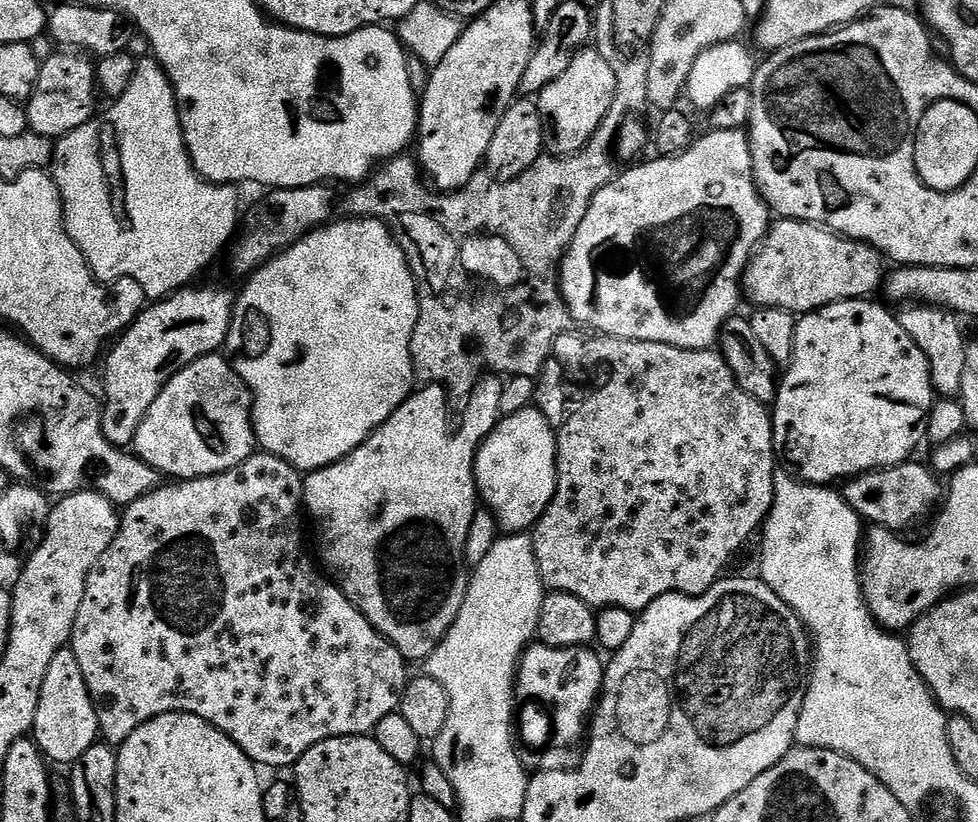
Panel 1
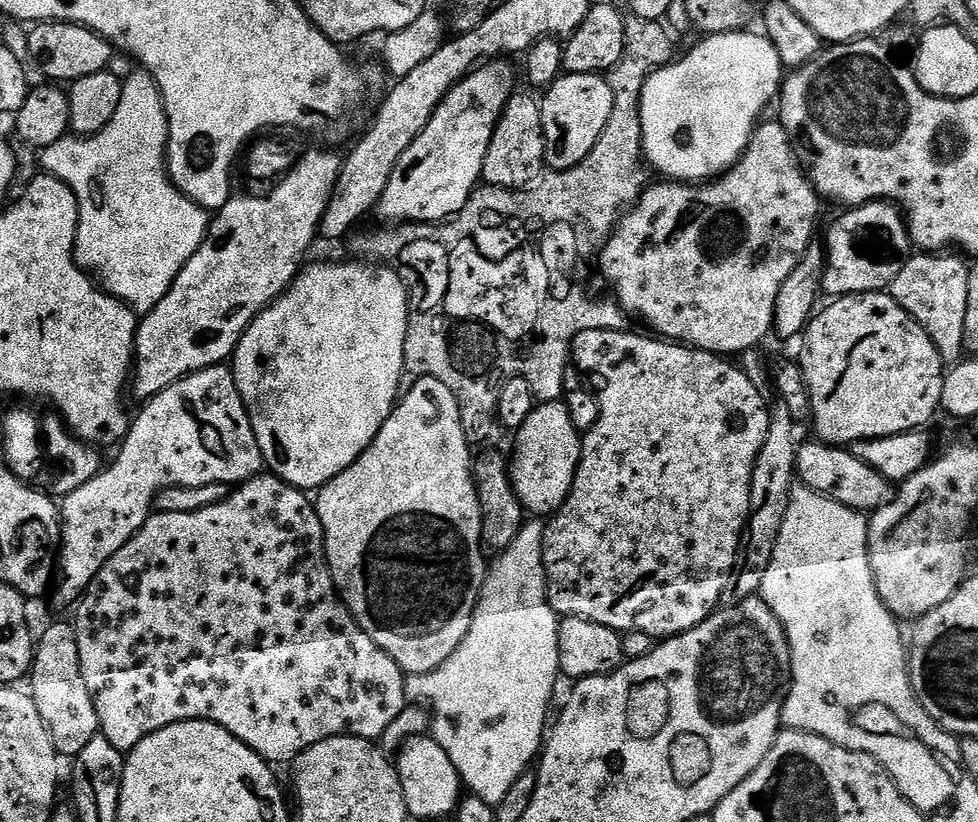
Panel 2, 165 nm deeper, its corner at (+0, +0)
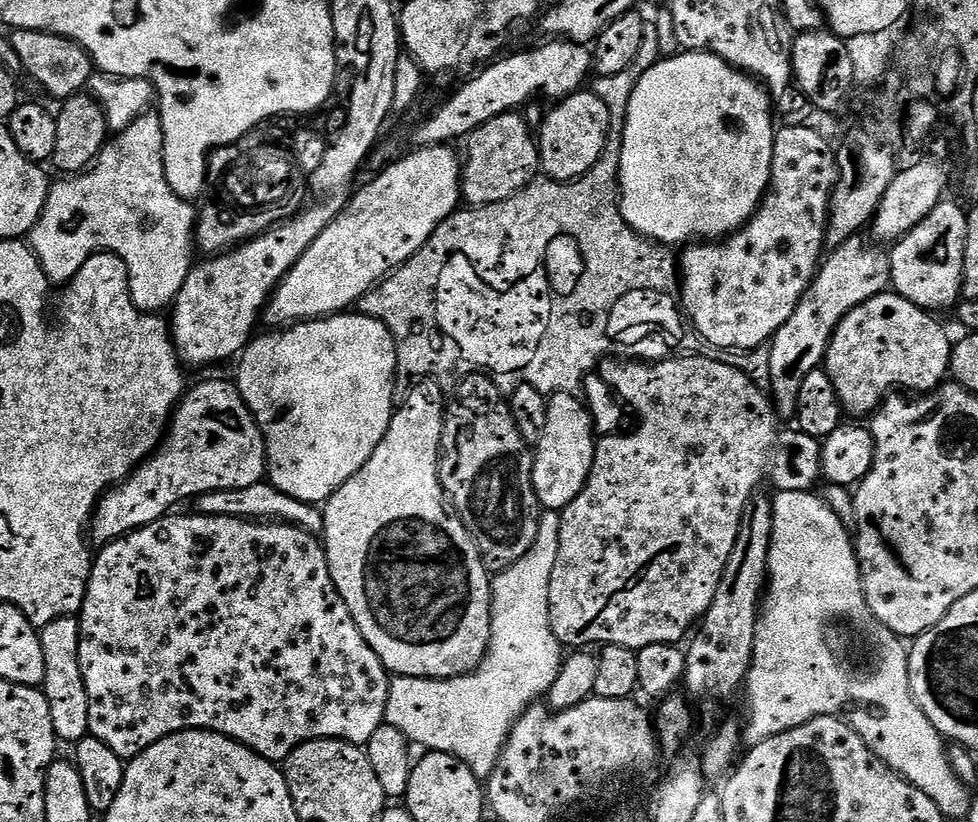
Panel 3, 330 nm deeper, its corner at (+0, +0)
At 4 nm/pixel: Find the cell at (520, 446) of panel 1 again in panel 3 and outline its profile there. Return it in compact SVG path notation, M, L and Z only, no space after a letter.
M553 392L548 396L548 409L542 426L542 438L534 445L532 473L534 490L540 499L541 509L560 512L586 486L590 470L594 466L596 441L598 437L592 429L592 419L579 395L570 392Z

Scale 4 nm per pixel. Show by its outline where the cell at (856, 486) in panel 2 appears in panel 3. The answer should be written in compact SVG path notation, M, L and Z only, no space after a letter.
M676 354L667 360L655 362L629 362L624 358L609 358L600 361L598 375L610 385L612 391L631 411L633 408L640 415L640 425L633 432L625 431L623 434L601 436L597 439L594 466L590 470L590 478L582 494L578 494L578 498L574 498L574 502L570 502L570 506L560 512L558 562L554 562L554 574L550 578L550 626L558 642L568 650L588 650L592 648L591 644L613 644L633 650L655 644L679 645L680 639L684 635L687 637L703 621L714 602L714 594L718 594L718 582L722 582L726 562L734 550L742 514L752 497L757 495L759 488L756 487L769 476L773 489L781 492L813 491L817 487L815 484L821 483L822 480L821 441L799 430L780 432L781 421L765 389L763 392L742 369L735 368L732 364L723 364L720 360L711 360L708 356Z

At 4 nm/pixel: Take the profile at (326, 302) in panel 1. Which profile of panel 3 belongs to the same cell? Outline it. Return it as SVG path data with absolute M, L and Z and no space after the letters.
M356 310L268 331L272 332L257 335L244 349L234 383L264 436L267 479L282 494L320 506L366 466L390 426L392 383L398 380L396 343L381 320L361 316Z

